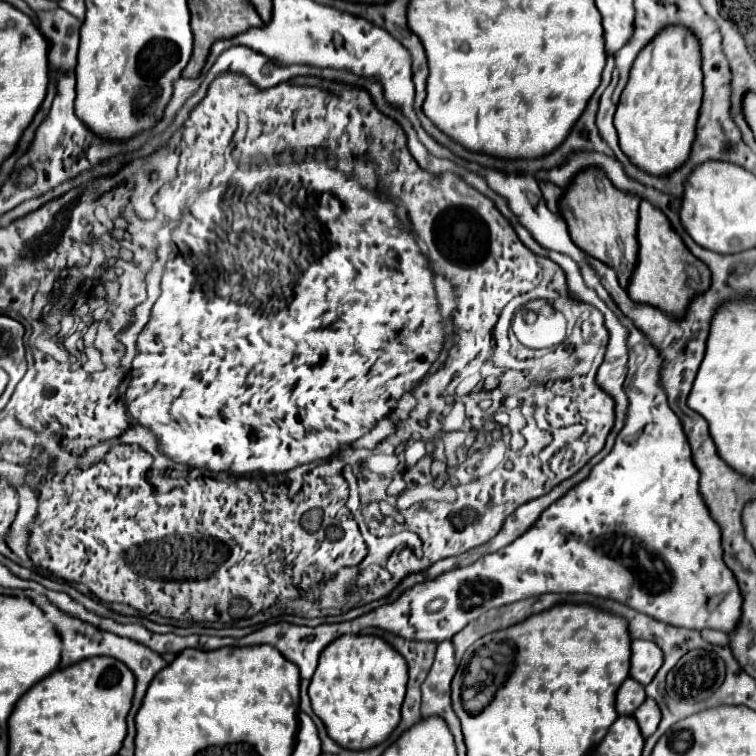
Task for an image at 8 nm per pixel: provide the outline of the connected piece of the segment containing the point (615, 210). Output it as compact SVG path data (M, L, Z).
M596 168L578 174L568 188L568 198L564 192L560 200L560 212L568 224L572 242L584 254L614 268L624 290L628 290L634 268L638 266L638 204L640 200L636 196L628 196L616 190L610 180Z

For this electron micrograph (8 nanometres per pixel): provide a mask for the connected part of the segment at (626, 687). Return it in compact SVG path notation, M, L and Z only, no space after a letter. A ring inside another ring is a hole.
M626 678L622 682L622 686L618 688L618 694L616 694L616 712L620 716L630 716L636 712L636 708L644 702L646 694L644 694L644 686L638 684L636 680L632 678Z

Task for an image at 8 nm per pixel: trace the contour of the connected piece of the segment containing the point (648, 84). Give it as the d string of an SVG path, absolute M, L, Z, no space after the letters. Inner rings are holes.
M670 26L638 54L634 68L630 70L630 80L620 96L614 126L622 152L642 172L668 176L690 158L700 100L702 70L698 40L686 28Z

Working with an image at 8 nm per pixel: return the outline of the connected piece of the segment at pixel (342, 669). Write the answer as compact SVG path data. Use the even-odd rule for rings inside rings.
M344 634L320 656L308 696L328 736L346 750L368 750L382 744L400 722L400 706L408 682L404 658L378 636Z

